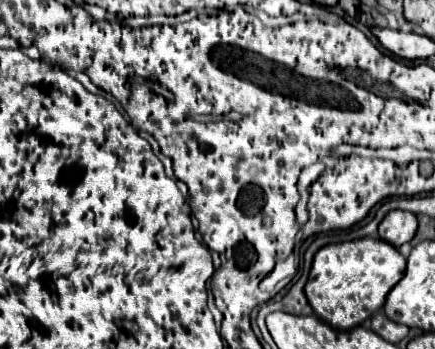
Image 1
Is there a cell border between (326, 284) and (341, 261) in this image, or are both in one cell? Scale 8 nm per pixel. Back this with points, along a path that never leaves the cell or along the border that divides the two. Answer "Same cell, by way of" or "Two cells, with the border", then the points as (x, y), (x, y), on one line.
Same cell, by way of (340, 275)

